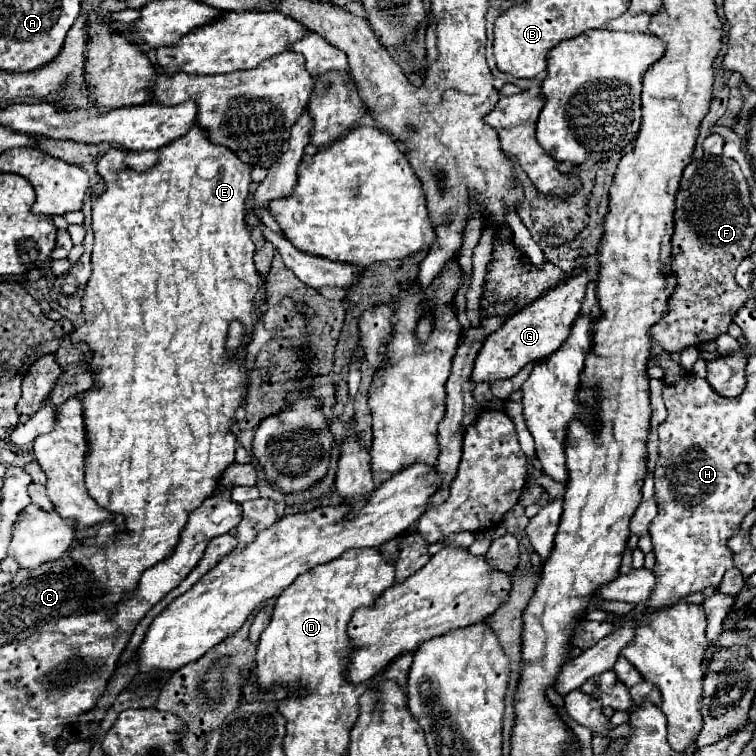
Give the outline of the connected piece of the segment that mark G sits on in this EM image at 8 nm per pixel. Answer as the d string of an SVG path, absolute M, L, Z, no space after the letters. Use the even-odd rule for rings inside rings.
M585 272L575 274L569 280L565 280L561 286L557 286L557 288L549 290L545 296L537 298L533 304L525 306L515 316L507 318L505 324L497 332L493 332L487 338L487 342L483 344L483 348L475 360L471 380L475 384L479 384L479 382L493 384L495 380L507 380L507 378L515 376L527 364L539 362L539 360L551 356L551 352L555 352L567 340L567 336L571 332L571 324L579 316L587 284L589 284L589 278Z

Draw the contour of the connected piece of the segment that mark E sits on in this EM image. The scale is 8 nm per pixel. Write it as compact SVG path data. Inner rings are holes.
M193 126L189 134L183 138L167 144L165 148L159 150L161 160L155 168L137 174L133 170L125 170L123 160L125 160L123 150L111 148L97 160L97 170L103 176L103 182L107 190L101 196L93 196L93 234L95 234L95 246L91 254L91 264L93 264L93 274L87 282L85 296L83 296L83 318L85 322L75 328L71 334L71 340L77 342L87 342L89 350L93 352L89 366L95 372L95 384L85 392L83 398L83 418L85 418L85 434L87 434L87 458L85 458L85 482L87 482L87 492L97 500L99 506L107 508L113 516L123 516L125 526L117 528L113 520L95 524L95 528L89 528L87 532L81 534L81 546L73 548L71 560L87 570L95 582L97 590L93 592L95 600L87 604L87 610L105 610L107 608L107 618L115 614L115 606L129 598L129 594L137 588L139 576L151 568L155 562L165 560L165 556L171 556L171 550L175 550L175 544L179 542L179 534L187 524L189 514L203 504L205 498L209 498L215 488L219 486L219 476L225 472L231 462L235 462L235 450L237 450L237 438L231 434L231 424L235 420L235 410L245 402L247 396L247 346L253 340L253 328L257 324L257 304L255 304L255 294L259 290L259 280L261 276L255 270L253 264L253 254L255 254L255 244L251 242L249 228L245 226L245 200L249 196L249 186L251 186L251 166L241 162L231 150L225 146L215 146L207 140L207 132L203 132L199 126ZM231 320L239 320L243 328L247 328L247 344L243 344L243 352L239 356L227 356L227 328Z

